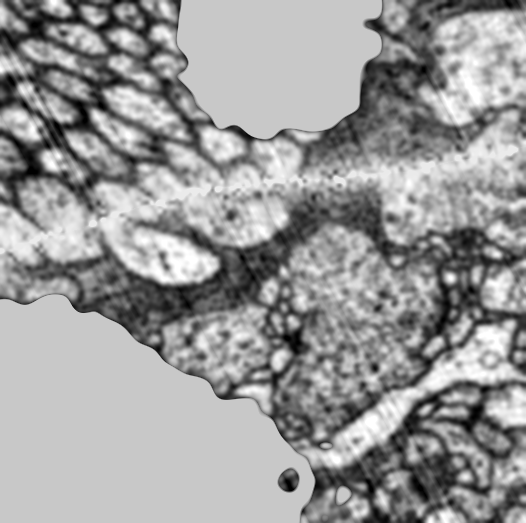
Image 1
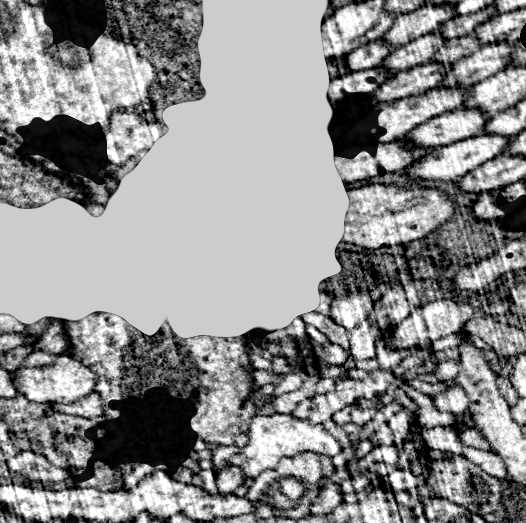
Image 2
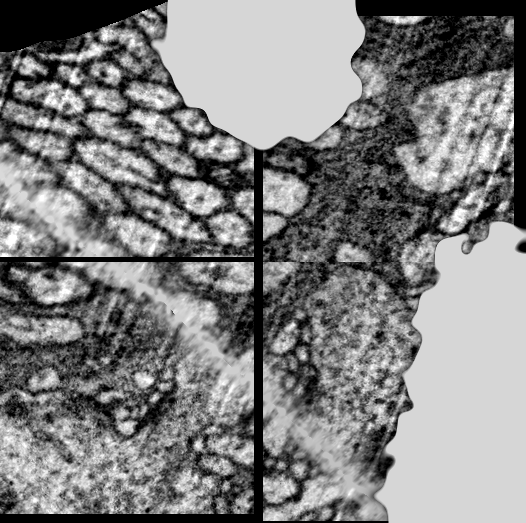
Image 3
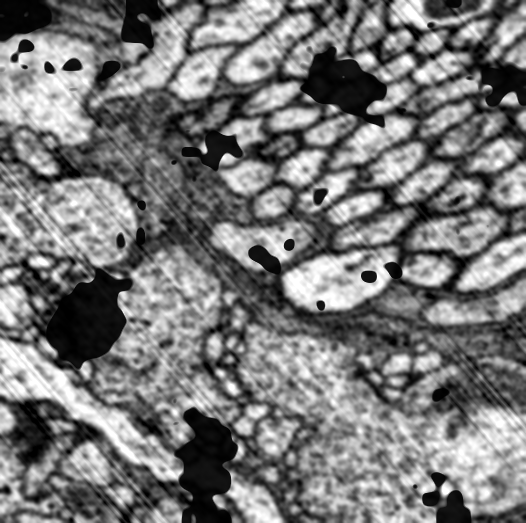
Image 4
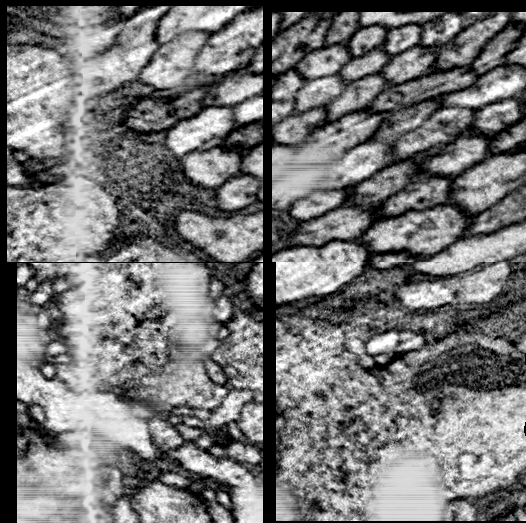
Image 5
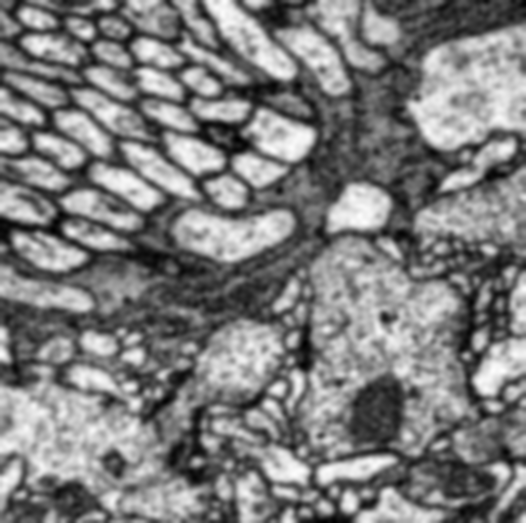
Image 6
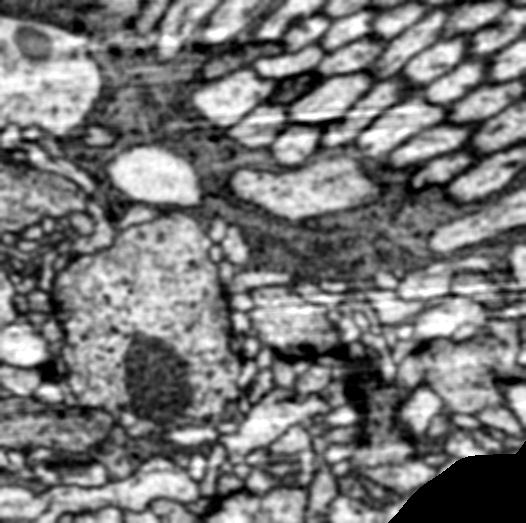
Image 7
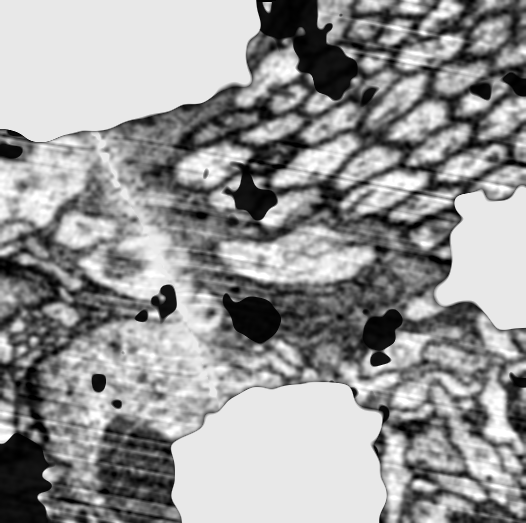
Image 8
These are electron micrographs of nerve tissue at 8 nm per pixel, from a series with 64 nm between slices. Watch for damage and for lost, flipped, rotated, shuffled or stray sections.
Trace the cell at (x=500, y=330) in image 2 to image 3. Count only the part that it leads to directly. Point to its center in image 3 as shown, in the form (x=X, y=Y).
(x=47, y=378)

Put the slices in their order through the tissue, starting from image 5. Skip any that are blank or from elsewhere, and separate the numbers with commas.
5, 4, 1, 3, 6, 7, 8, 2

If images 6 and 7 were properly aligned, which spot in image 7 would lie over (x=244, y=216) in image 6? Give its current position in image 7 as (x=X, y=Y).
(x=268, y=177)

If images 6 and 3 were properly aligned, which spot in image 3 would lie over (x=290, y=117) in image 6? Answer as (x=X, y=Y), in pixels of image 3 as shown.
(x=274, y=169)

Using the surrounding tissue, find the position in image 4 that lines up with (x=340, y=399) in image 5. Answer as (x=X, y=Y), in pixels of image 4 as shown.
(x=357, y=420)

